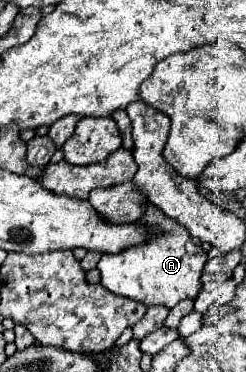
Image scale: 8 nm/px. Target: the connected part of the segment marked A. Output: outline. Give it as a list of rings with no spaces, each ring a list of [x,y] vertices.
[[[153,204],[147,206],[147,214],[141,222],[149,228],[149,240],[141,246],[123,250],[119,254],[105,254],[99,260],[101,284],[117,296],[139,300],[145,306],[173,308],[181,300],[195,300],[201,292],[201,272],[207,262],[207,254],[201,248],[201,240],[191,238],[187,228],[167,218]]]

